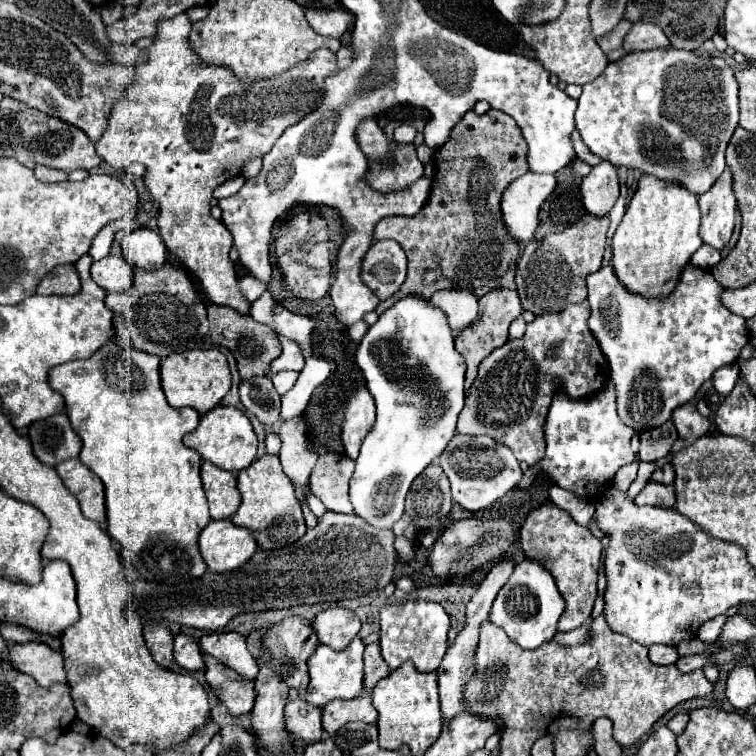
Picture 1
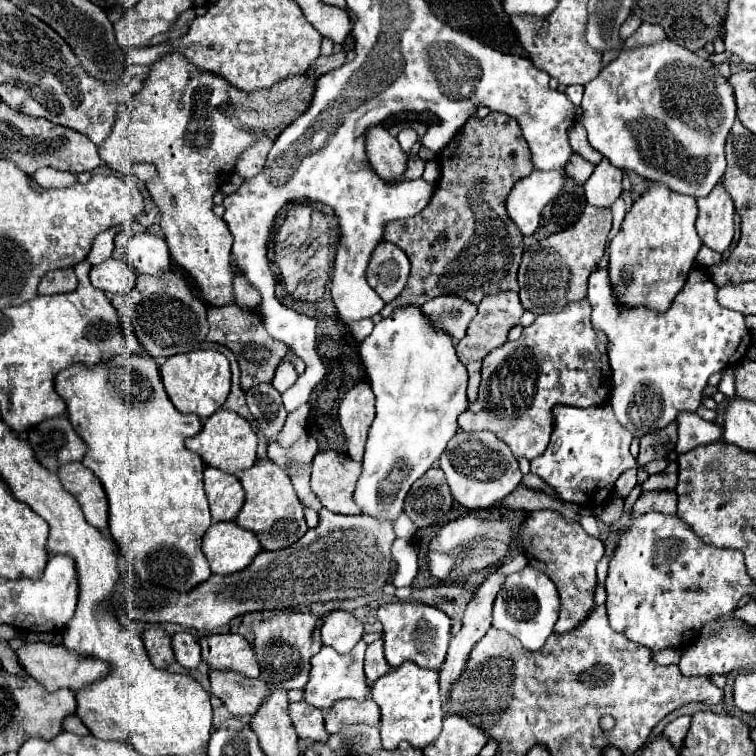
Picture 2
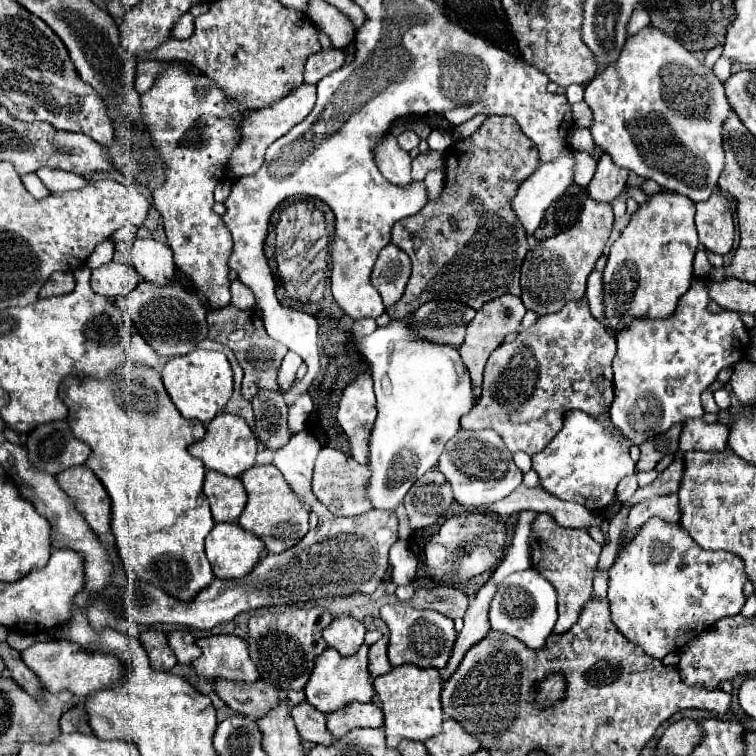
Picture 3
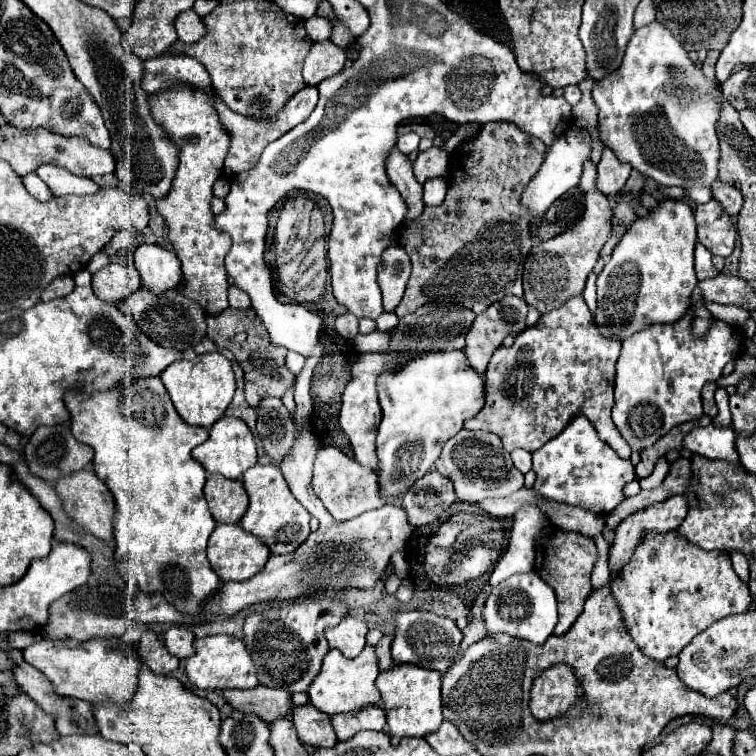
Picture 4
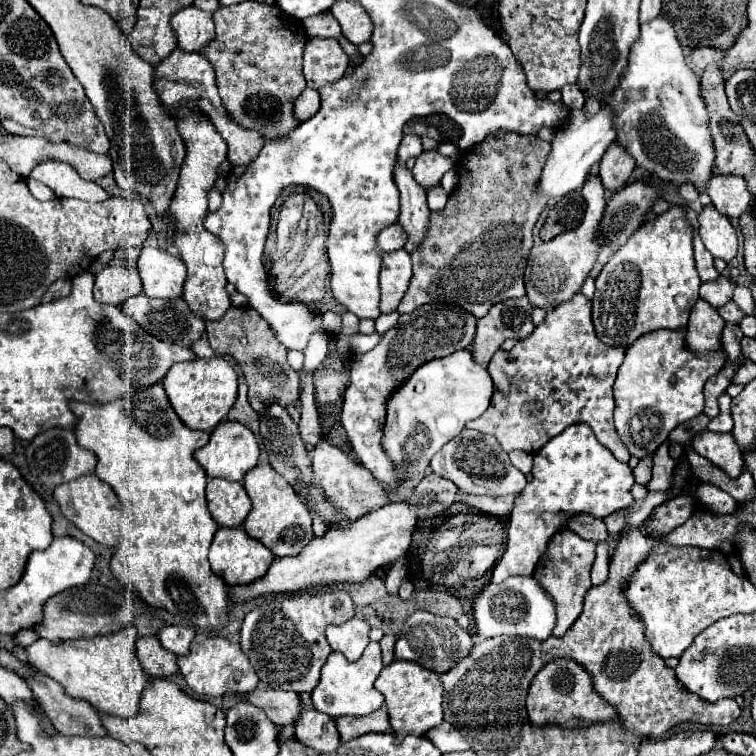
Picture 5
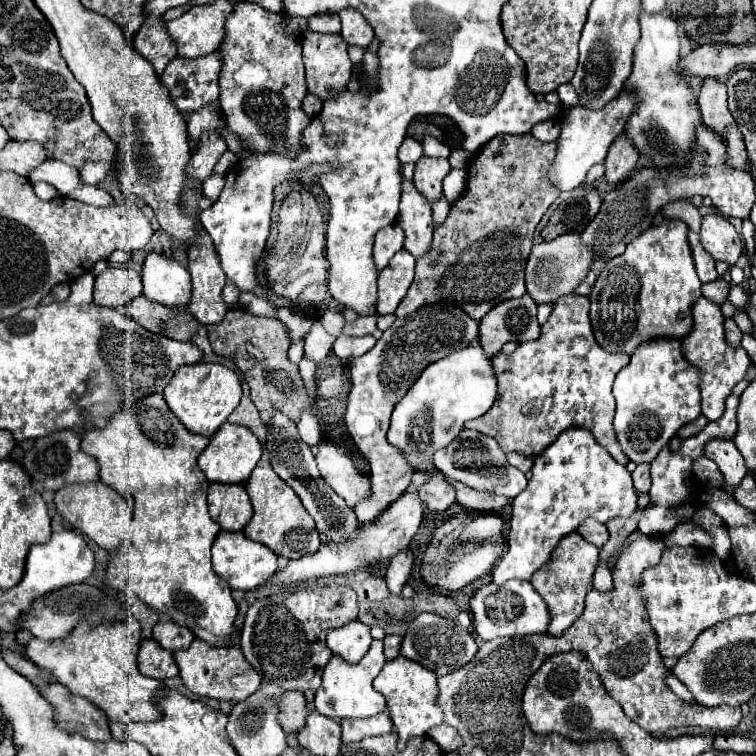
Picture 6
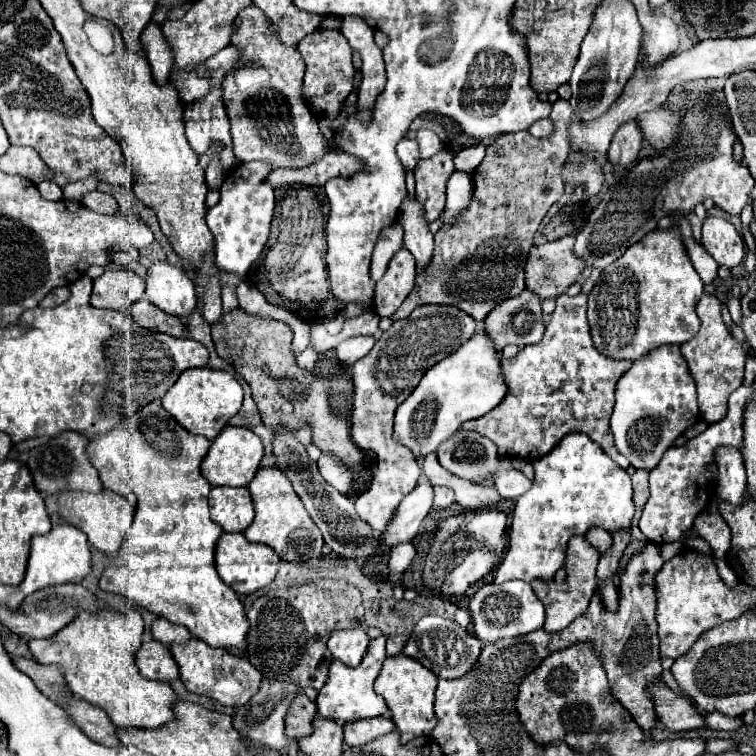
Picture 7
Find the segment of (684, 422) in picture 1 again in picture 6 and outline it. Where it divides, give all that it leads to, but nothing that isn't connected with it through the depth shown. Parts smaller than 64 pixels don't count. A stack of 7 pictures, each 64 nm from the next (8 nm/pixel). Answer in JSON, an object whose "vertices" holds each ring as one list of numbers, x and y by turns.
{"vertices":[[710,440,710,444,706,444,704,456,714,460,720,468,720,472,724,474,724,484,726,484,726,492,732,494,734,486,740,484,740,480,746,476,748,468,742,460,742,454,738,452,738,448,734,446,732,440]]}

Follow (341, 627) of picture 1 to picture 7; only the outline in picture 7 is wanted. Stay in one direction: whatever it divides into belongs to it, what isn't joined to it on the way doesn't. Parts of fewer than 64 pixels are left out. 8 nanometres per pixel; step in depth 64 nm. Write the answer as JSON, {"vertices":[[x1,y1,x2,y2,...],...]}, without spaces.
{"vertices":[[354,626,348,630,334,630,328,640,328,648,334,658,342,660,346,666,354,668,360,664,370,644,370,636,364,626]]}

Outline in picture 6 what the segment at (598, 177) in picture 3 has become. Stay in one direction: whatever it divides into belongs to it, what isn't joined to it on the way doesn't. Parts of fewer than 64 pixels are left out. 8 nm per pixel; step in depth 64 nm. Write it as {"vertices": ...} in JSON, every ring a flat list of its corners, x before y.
{"vertices":[[620,134,612,142,612,146,608,150,608,156,604,160,604,168,606,168,604,170,604,180,608,184,624,182,632,174,636,162,638,162,636,148,630,144,630,140,624,134]]}

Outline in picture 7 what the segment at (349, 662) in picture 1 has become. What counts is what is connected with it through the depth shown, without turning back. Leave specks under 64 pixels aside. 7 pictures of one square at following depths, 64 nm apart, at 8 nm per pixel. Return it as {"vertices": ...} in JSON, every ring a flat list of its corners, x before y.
{"vertices":[[380,636,376,640,370,642,368,652,364,654,360,666,350,668,346,664,342,664,340,660,332,660,330,664,330,672,328,672,328,680,326,684,320,688,318,698,316,698,316,708,318,714,330,720,342,720,342,722,350,722,350,720,362,720,362,718,374,718,374,716,382,716,388,712,388,706,384,702,384,698,380,694,374,692,374,680,378,678,382,664,386,660,384,654,384,642,386,636]]}

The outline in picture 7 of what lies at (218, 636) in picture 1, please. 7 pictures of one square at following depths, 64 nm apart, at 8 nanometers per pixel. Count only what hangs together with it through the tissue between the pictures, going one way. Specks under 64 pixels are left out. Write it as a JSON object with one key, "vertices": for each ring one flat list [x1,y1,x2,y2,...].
{"vertices":[[190,638,188,644,172,646,170,652,176,664,180,666,180,680,194,694,202,694,202,696,218,700,224,706,238,708,246,704,260,688,260,680,262,680,260,672,244,656,232,654,230,650,212,648,198,638]]}

